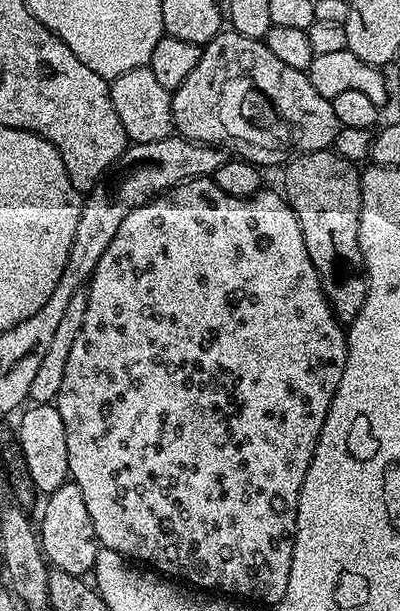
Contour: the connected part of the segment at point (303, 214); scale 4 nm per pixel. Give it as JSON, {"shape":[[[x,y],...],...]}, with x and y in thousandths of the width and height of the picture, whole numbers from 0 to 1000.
{"shape":[[[833,242],[748,250],[728,255],[713,270],[715,285],[705,290],[708,306],[703,308],[750,365],[750,378],[770,404],[770,424],[780,424],[795,452],[805,457],[805,475],[815,478],[820,496],[833,502],[845,524],[873,529],[885,524],[900,502],[910,502],[915,488],[915,432],[895,403],[900,345],[905,344],[905,291],[898,272],[850,255]]]}

